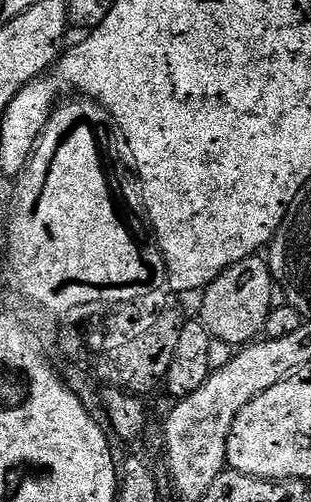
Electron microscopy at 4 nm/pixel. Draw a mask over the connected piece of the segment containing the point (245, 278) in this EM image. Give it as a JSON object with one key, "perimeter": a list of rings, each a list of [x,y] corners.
{"perimeter":[[[263,258],[238,261],[233,267],[227,267],[209,287],[204,288],[204,304],[200,307],[200,315],[198,311],[199,322],[203,323],[213,339],[233,345],[251,344],[263,332],[266,317],[273,309],[272,291],[272,270]]]}

